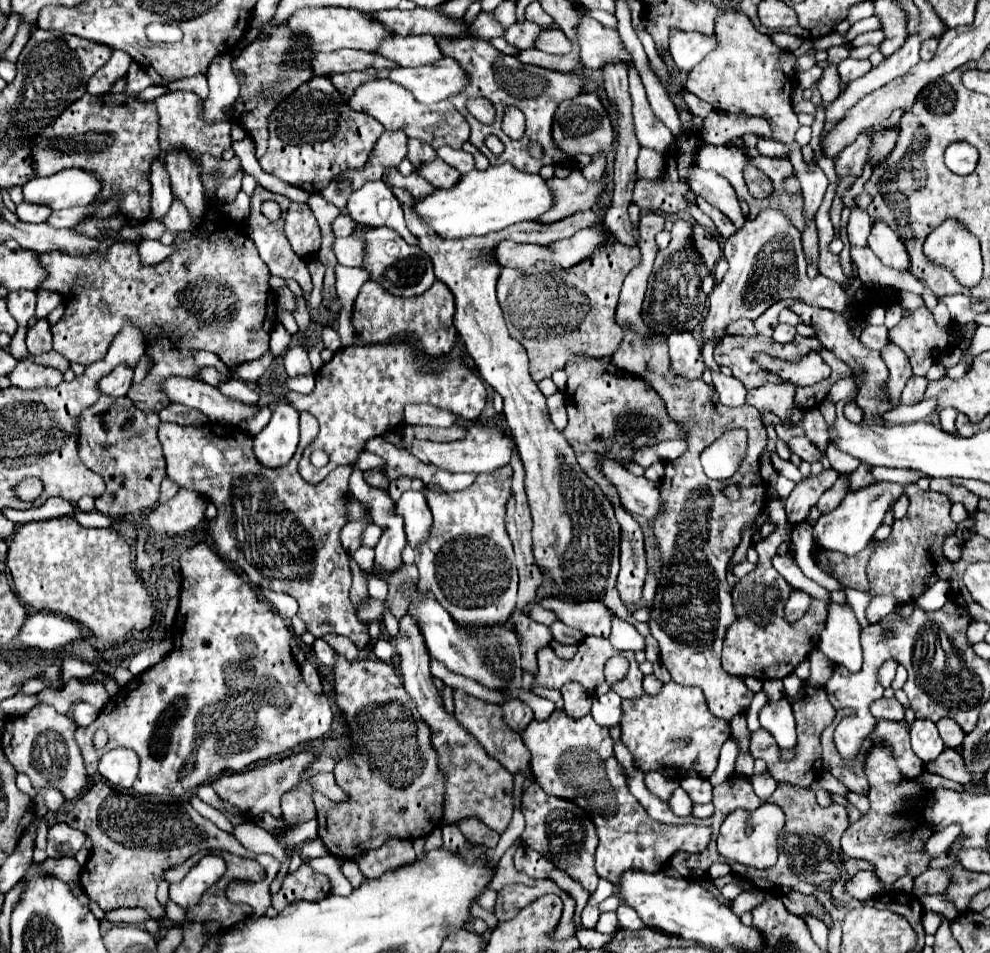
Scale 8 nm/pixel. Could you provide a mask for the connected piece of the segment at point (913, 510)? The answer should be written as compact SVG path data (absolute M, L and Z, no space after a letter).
M907 485L905 495L909 497L909 511L903 519L895 521L891 535L885 541L875 543L867 565L869 595L893 595L899 603L913 603L919 599L935 581L949 581L953 563L941 553L943 541L957 531L949 511L951 501L943 493L921 491L917 485Z

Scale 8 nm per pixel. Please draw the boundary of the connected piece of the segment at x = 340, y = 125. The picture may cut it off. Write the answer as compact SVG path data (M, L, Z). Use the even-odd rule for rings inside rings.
M313 77L289 95L279 105L279 111L273 113L269 149L259 163L265 173L275 175L283 183L303 187L307 193L319 193L337 173L363 169L383 131L385 129L377 119L349 109L329 77Z

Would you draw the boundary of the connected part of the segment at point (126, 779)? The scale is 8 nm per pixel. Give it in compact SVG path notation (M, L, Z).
M111 749L99 761L99 773L119 789L129 789L139 775L139 757L133 749Z

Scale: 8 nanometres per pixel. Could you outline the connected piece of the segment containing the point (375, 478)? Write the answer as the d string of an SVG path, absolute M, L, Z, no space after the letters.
M381 467L373 471L365 471L365 481L377 489L385 489L385 493L389 491L389 481L385 481L385 473L381 473Z

